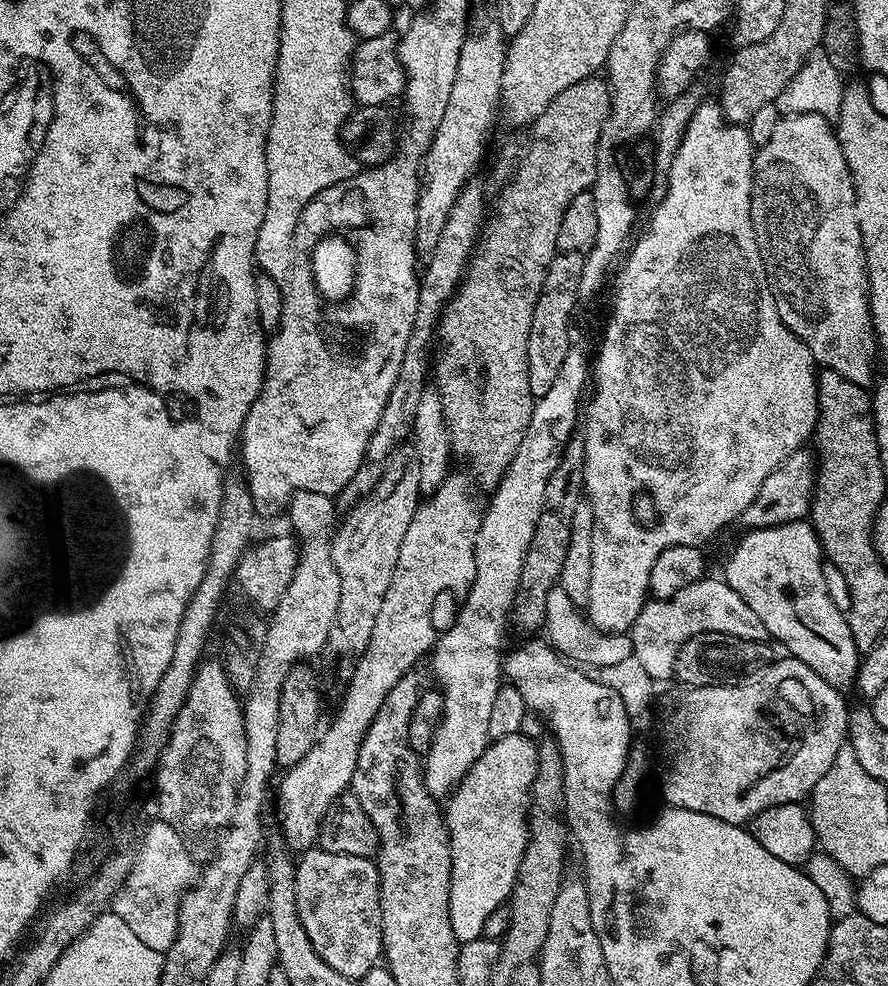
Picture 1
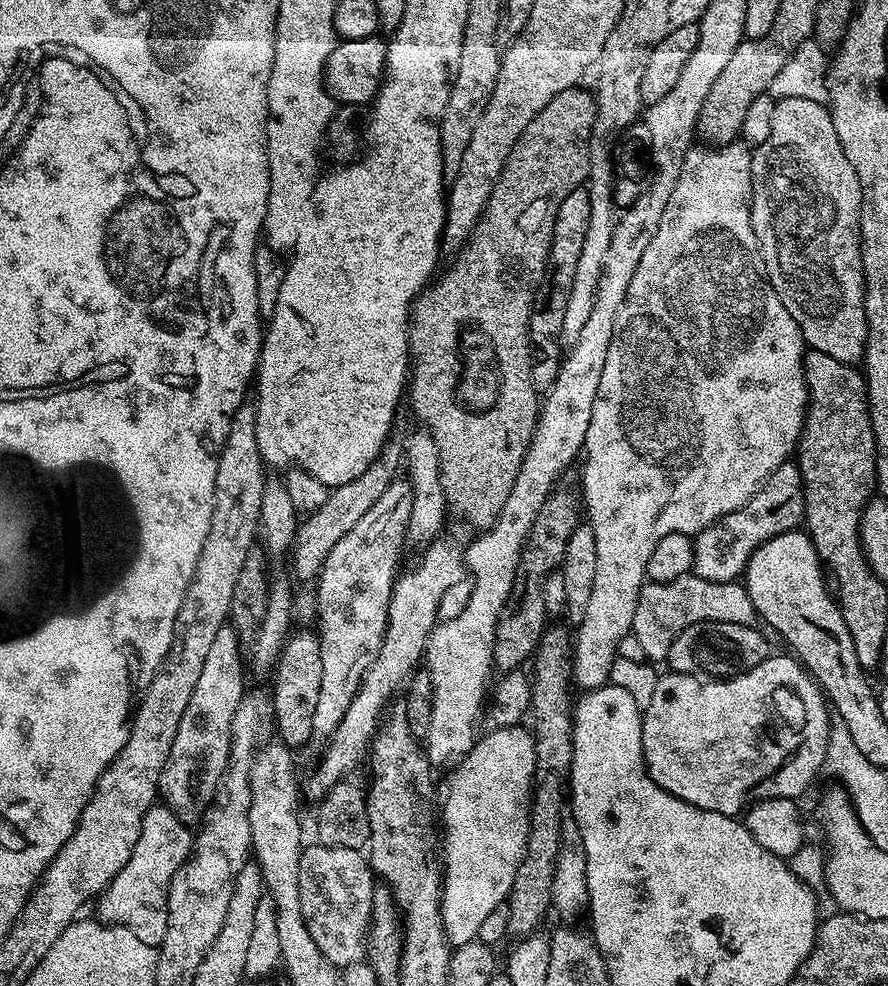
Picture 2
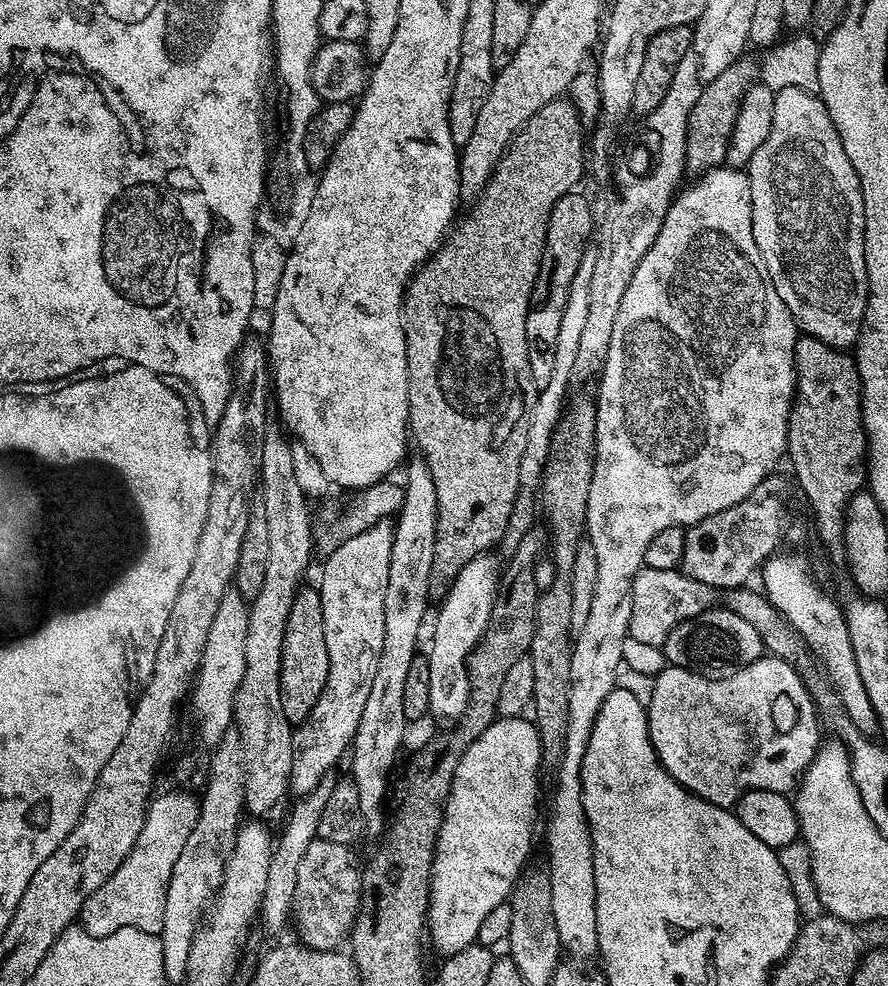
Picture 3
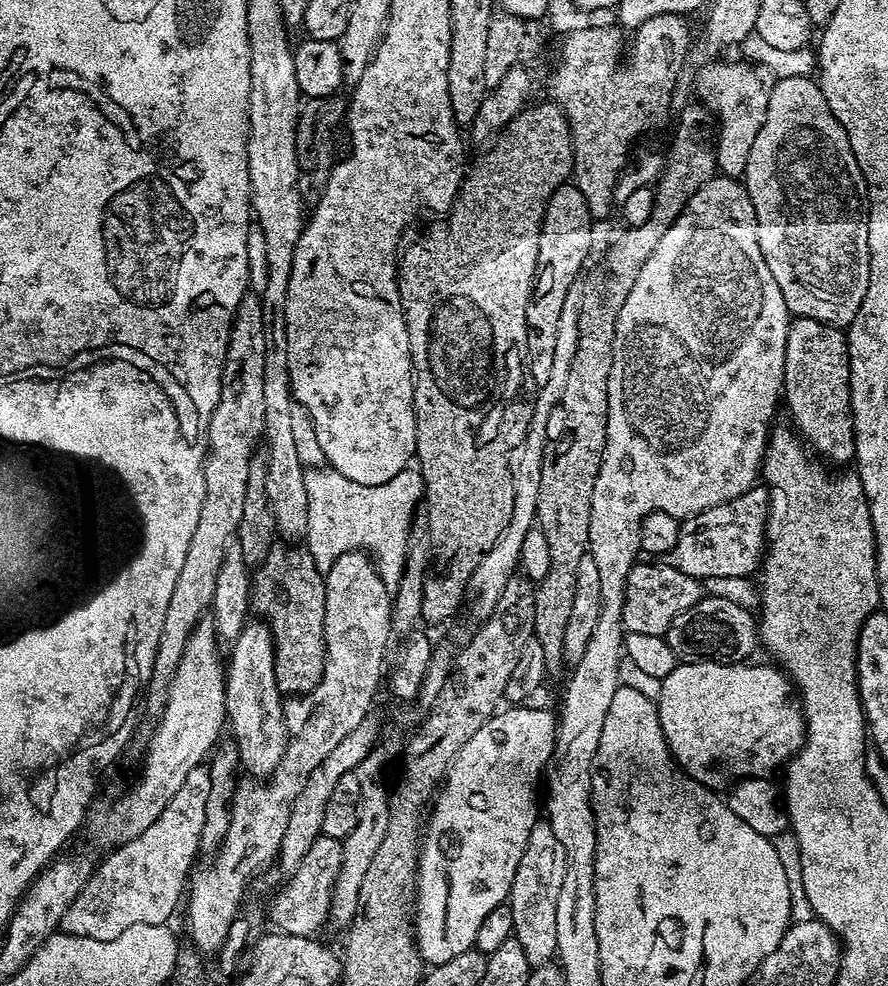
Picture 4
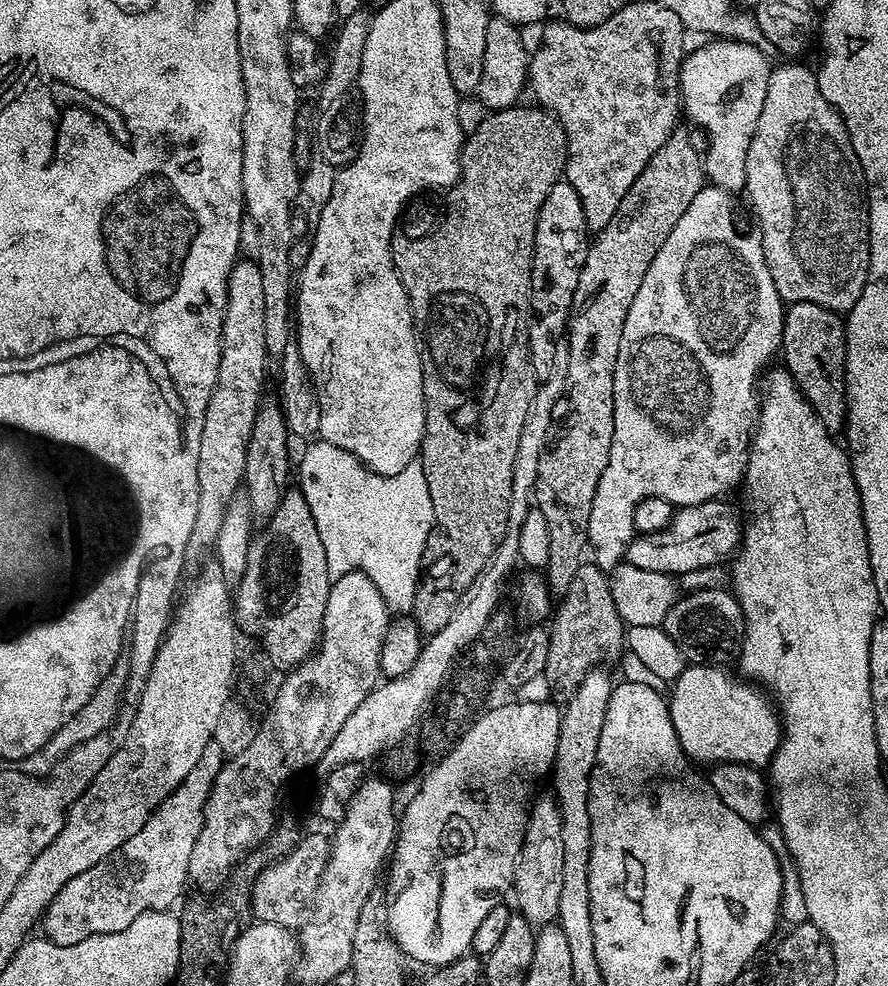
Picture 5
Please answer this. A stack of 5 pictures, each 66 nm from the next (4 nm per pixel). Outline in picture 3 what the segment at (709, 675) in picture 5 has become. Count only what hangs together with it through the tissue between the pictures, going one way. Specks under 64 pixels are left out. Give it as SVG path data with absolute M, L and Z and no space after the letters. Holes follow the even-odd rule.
M767 654L760 659L737 667L729 676L716 676L711 680L703 676L703 671L690 668L673 668L665 666L654 678L654 694L650 694L650 702L646 705L648 710L648 729L650 730L650 742L658 754L664 769L677 780L688 792L692 792L698 798L710 802L719 808L731 809L739 804L740 799L750 790L774 790L785 794L791 793L799 785L804 776L804 771L814 762L816 752L822 743L820 737L820 720L816 717L816 704L814 696L798 678L798 674L789 664L782 662L782 658Z

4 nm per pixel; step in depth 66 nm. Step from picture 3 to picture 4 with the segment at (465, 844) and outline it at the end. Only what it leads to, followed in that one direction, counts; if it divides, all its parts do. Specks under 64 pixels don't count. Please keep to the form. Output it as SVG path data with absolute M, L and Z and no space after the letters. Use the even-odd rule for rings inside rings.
M508 706L503 710L497 710L495 714L489 718L475 734L470 734L470 742L466 742L466 746L462 746L462 750L458 750L458 754L454 758L454 762L448 768L447 777L426 817L426 823L422 829L422 843L420 845L420 862L416 869L416 894L414 897L414 935L416 938L416 949L420 951L420 957L429 965L435 966L442 962L450 962L450 958L455 958L456 955L462 954L468 948L473 947L478 938L478 926L482 926L482 918L486 918L486 914L490 914L490 910L494 910L494 906L505 903L510 894L510 886L514 882L514 874L518 870L518 862L522 862L522 850L526 850L526 842L530 838L530 830L534 830L538 819L538 785L541 783L544 767L548 765L550 754L554 750L554 742L556 741L556 725L558 723L555 715L551 716L551 711L548 708L529 708L527 706Z

